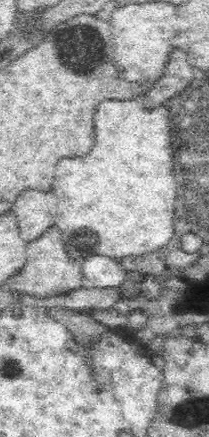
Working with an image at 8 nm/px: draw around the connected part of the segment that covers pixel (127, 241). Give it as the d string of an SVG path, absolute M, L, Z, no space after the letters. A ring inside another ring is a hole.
M106 99L102 103L98 103L96 111L94 111L94 129L96 129L96 141L90 147L90 151L86 155L80 157L62 157L56 163L56 181L52 185L52 191L58 195L58 213L54 215L56 225L60 227L60 231L64 233L64 243L66 249L72 257L78 257L83 260L85 257L94 255L105 255L111 258L117 256L124 257L126 255L141 256L157 250L159 247L166 245L173 234L173 211L174 205L174 175L172 175L172 151L170 151L170 127L168 127L168 119L170 117L170 108L164 105L158 105L154 109L146 109L142 107L136 99L128 99L128 101L114 101L114 99ZM86 237L90 237L90 241L94 241L94 245L86 245L82 241L86 241Z

